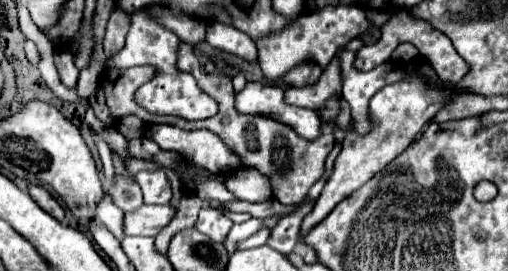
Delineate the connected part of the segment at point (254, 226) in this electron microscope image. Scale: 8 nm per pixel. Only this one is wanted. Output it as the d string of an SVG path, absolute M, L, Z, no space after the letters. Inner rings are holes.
M273 216L270 219L250 219L250 221L246 221L246 223L240 223L240 225L232 225L232 229L230 229L230 233L226 235L226 241L224 241L224 247L226 247L226 251L232 255L234 253L234 245L236 243L240 243L240 241L244 241L244 239L248 239L252 233L256 233L262 225L266 225L266 227L274 227L279 220L283 217L281 216Z

